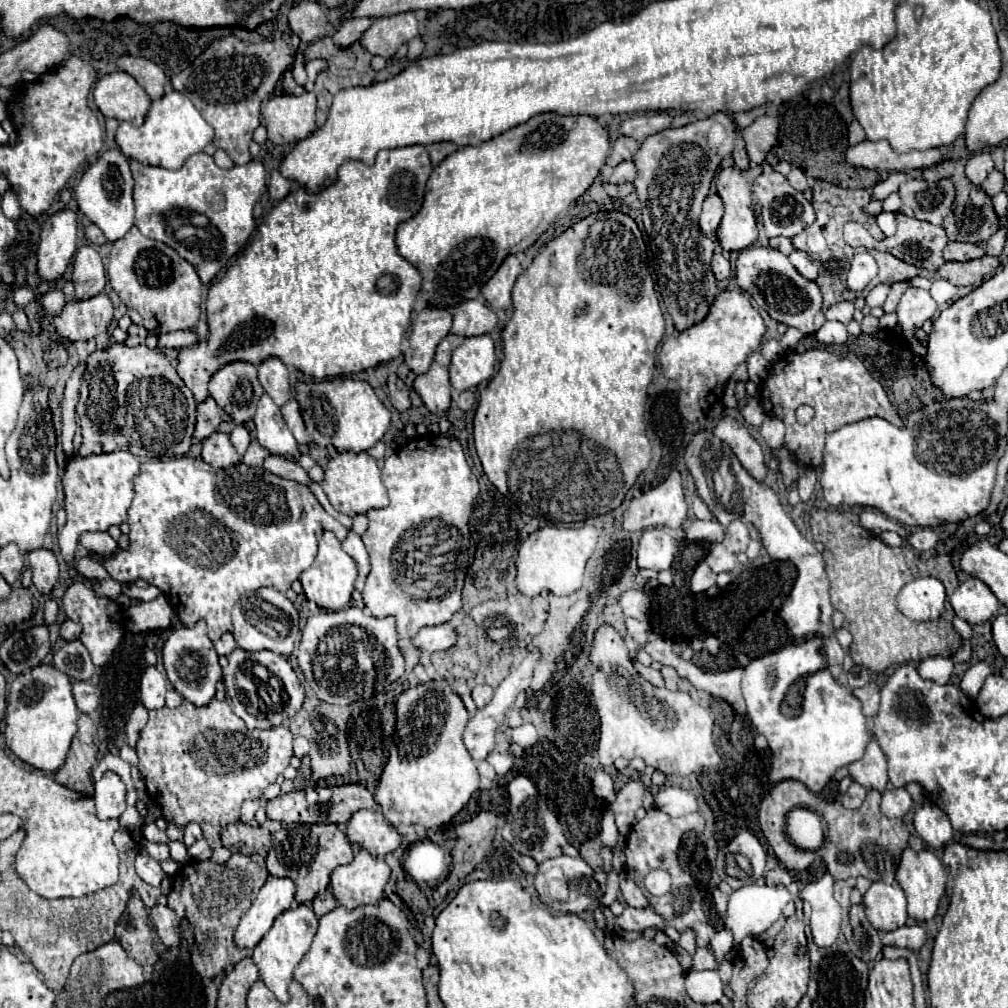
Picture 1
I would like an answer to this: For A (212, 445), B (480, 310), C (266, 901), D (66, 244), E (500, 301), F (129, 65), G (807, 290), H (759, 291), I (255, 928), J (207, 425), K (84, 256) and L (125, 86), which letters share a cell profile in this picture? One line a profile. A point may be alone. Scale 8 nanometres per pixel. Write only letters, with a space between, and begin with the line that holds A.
A
B
C I
D
E
F
G H
J
K
L

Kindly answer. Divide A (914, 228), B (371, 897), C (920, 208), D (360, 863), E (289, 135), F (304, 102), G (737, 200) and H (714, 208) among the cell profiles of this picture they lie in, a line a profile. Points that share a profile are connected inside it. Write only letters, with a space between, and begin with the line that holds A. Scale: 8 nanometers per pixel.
A
B D
C
E F
G
H

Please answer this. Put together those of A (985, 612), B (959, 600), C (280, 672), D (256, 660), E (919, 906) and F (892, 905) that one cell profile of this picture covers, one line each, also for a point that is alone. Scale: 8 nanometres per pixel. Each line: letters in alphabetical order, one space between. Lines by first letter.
A B
C D
E
F

